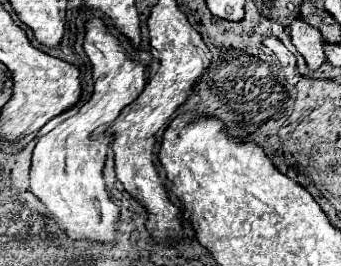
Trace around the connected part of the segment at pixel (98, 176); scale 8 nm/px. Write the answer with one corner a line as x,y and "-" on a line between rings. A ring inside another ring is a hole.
101,19
87,23
83,47
93,65
95,93
85,105
79,107
75,117
69,117
53,131
37,139
29,185
31,193
39,197
45,209
51,213
53,221
57,221
57,227
67,233
69,239
87,239
101,245
111,245
119,221
119,207
105,191
103,165
107,151
99,151
105,145
99,145
99,139
93,133
97,129
109,127
119,117
119,113
141,95
147,81
147,69
143,63
137,63
133,55
123,51
119,41
107,33

